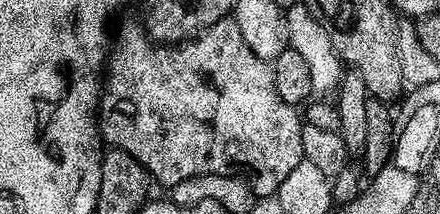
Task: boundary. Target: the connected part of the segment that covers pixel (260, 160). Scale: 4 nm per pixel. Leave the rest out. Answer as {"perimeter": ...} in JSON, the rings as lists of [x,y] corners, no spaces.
{"perimeter":[[[232,16],[220,17],[192,41],[176,47],[158,47],[147,36],[140,20],[125,21],[118,33],[116,30],[103,77],[99,132],[106,146],[127,151],[156,184],[158,181],[172,187],[198,173],[237,170],[248,174],[247,180],[258,198],[272,198],[283,179],[299,167],[305,156],[302,124],[302,114],[279,99],[272,64],[259,59],[259,55],[247,47],[239,32],[239,23],[235,23]]]}

